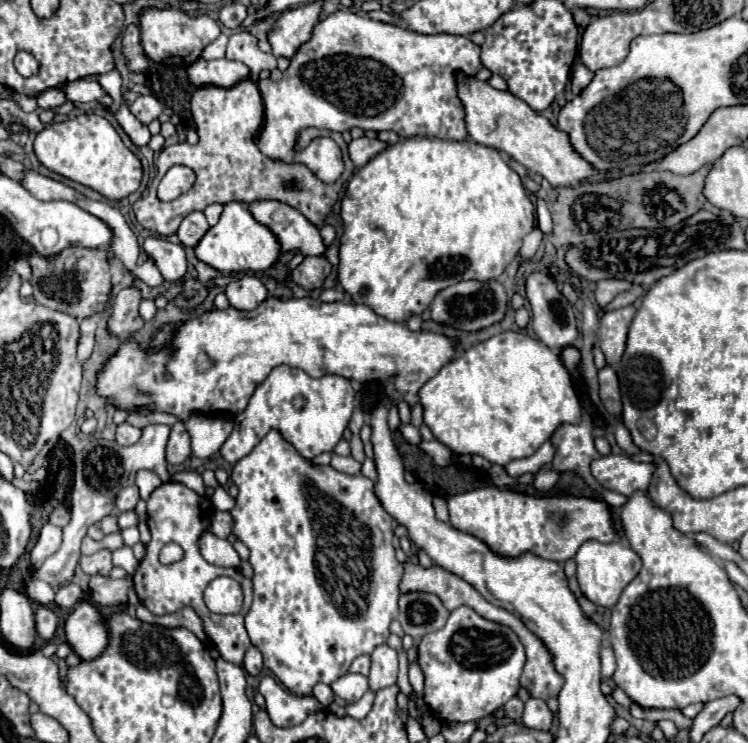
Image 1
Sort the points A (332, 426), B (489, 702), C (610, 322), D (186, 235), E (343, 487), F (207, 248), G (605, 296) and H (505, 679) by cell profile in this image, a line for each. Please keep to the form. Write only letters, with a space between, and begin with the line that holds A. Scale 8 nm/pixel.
A
B H
C
D
E
F
G

